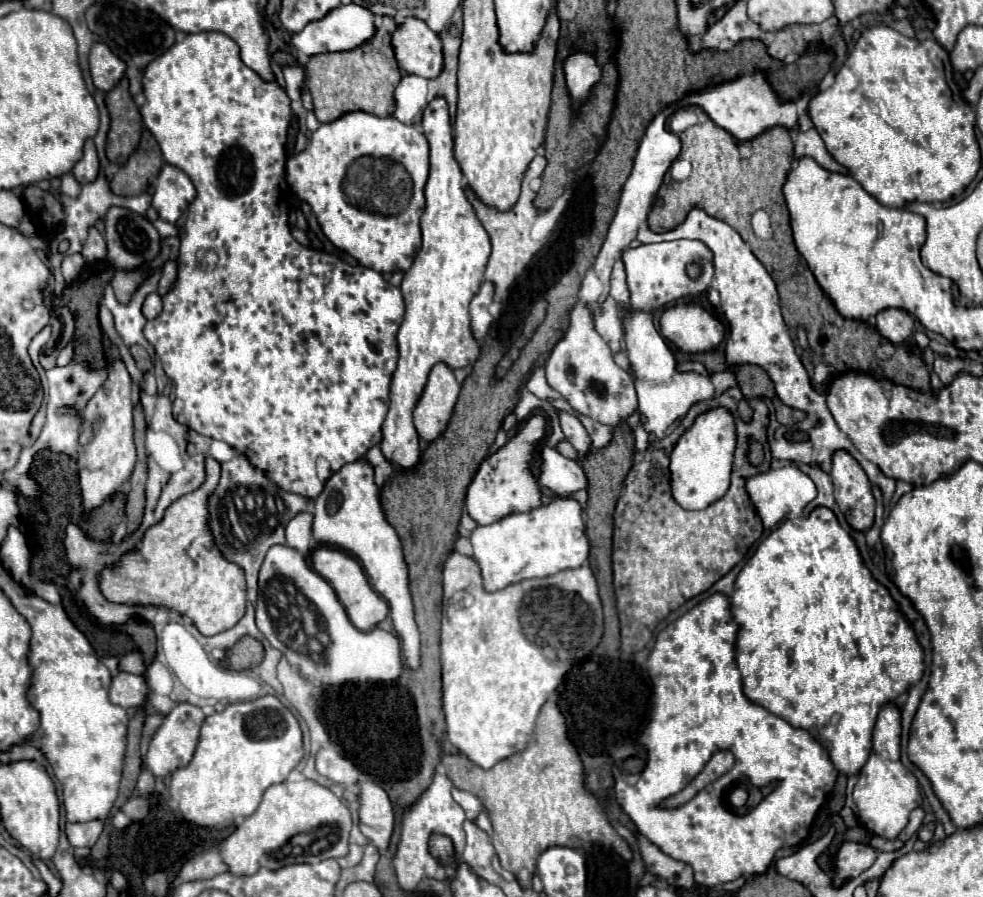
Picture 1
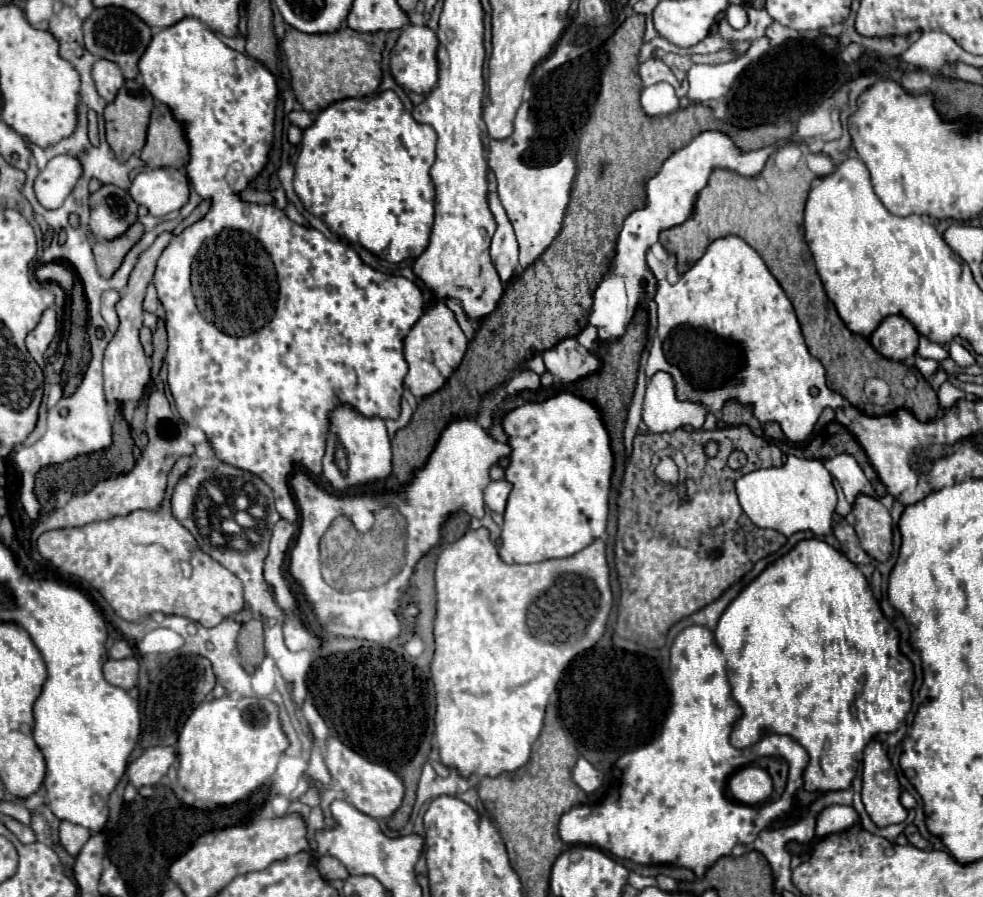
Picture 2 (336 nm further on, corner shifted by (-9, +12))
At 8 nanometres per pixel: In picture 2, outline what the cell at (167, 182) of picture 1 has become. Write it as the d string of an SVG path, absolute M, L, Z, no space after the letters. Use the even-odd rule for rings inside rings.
M146 168L140 172L130 186L130 194L136 204L146 206L152 216L166 216L174 210L180 210L184 204L188 204L190 196L190 180L188 176L178 168Z

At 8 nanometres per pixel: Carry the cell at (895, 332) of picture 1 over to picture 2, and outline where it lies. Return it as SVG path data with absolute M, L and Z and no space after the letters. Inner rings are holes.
M888 316L870 336L870 344L882 356L904 362L918 350L918 332L904 316Z

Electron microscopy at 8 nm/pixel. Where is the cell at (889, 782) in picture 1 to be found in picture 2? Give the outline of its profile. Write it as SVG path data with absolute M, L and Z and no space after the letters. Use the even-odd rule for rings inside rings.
M878 738L868 742L864 748L864 772L862 772L862 802L866 806L866 812L874 820L876 826L890 826L900 824L906 820L908 810L900 804L900 782L896 778L896 770L886 754L886 748Z

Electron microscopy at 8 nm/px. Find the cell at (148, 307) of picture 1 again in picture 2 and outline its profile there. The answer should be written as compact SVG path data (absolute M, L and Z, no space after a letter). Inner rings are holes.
M150 284L148 290L146 290L146 298L144 298L144 310L156 312L156 308L158 308L158 296L156 296L154 284Z

